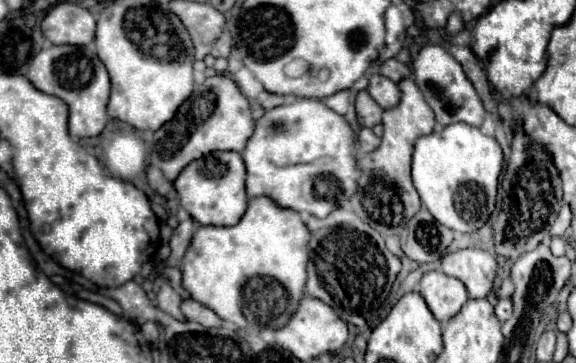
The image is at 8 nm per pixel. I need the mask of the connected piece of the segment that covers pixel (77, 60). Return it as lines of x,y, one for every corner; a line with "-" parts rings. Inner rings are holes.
50,46
40,50
28,70
28,80
44,94
52,94
62,98
70,108
68,128
72,136
92,138
98,136
106,122
106,104
110,96
110,76
96,56
96,46

